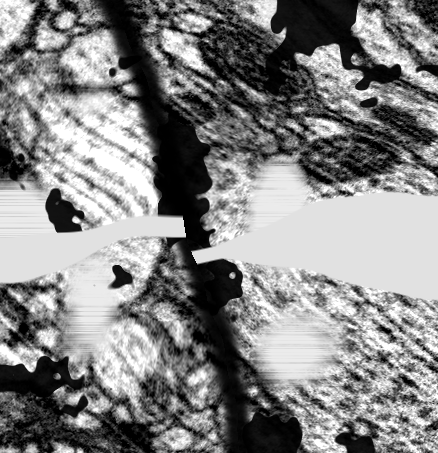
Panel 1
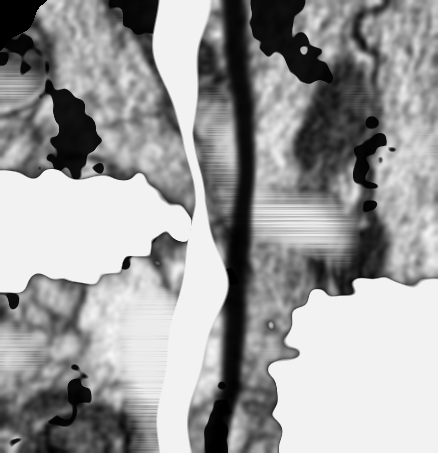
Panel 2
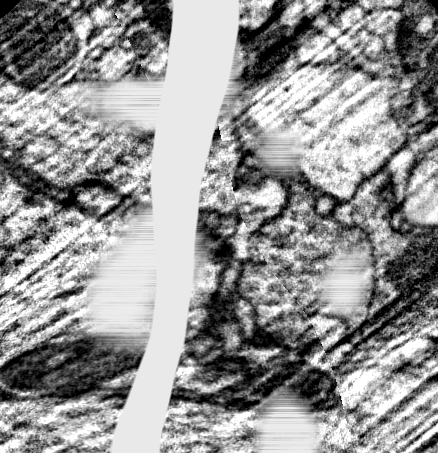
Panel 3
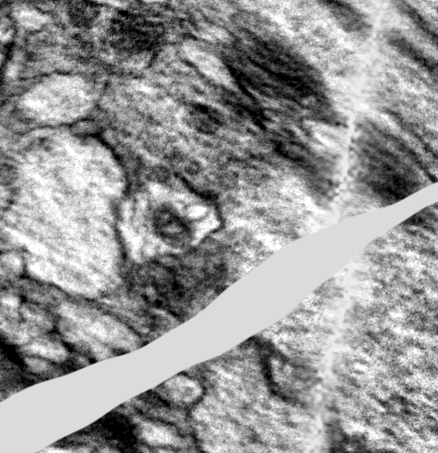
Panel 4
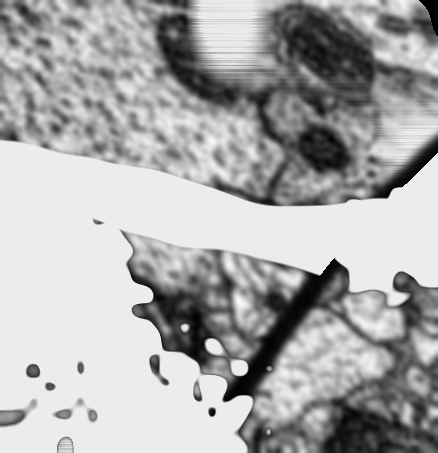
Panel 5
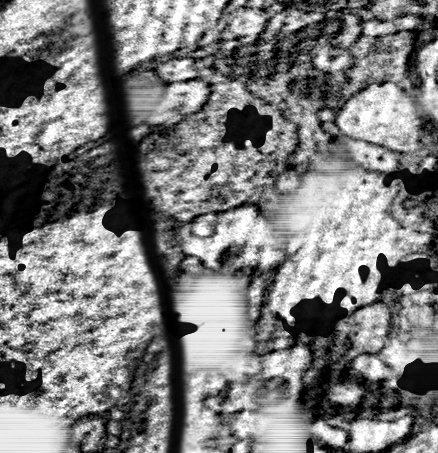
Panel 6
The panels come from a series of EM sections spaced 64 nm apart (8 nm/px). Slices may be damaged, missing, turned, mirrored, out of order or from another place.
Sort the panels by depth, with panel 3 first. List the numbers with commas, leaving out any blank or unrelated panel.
3, 6, 2, 4, 1, 5

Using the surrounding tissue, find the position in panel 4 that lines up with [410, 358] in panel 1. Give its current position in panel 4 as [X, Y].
[433, 318]

